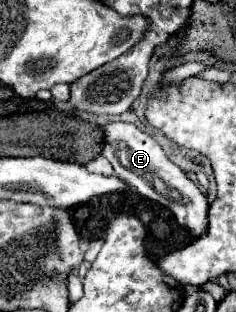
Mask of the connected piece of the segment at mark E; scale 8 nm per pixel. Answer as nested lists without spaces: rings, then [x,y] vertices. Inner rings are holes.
[[[116,121],[100,125],[100,129],[104,133],[102,155],[112,163],[116,175],[130,183],[142,197],[170,209],[178,225],[184,227],[192,237],[202,237],[208,229],[208,199],[200,193],[196,183],[190,181],[186,173],[164,155],[162,147],[136,125]]]

